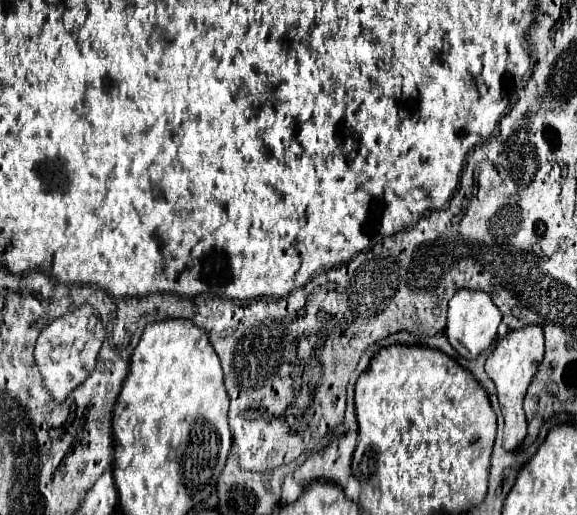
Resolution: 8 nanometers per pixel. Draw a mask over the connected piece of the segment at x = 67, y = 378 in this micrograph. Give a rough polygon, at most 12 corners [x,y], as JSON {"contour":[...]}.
{"contour":[[90,307],[52,321],[34,361],[54,397],[94,371],[104,331]]}

